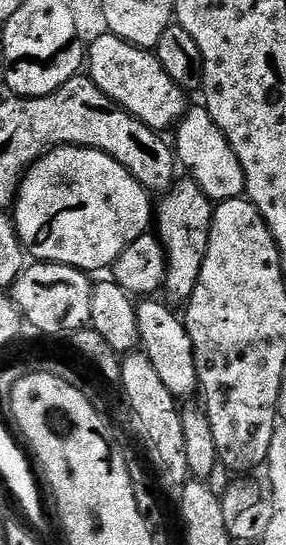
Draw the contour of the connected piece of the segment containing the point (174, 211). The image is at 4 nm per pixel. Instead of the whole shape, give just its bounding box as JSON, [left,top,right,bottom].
[156,177,215,301]

